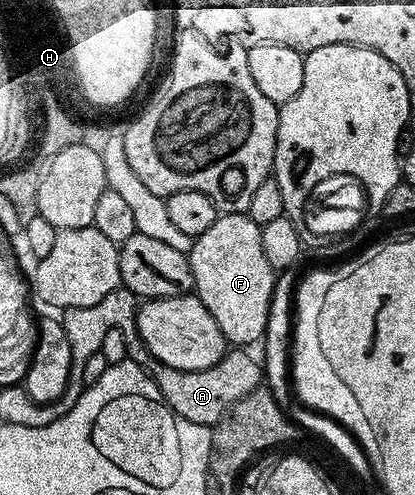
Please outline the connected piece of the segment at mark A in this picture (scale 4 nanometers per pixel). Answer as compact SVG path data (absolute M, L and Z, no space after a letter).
M119 289L108 293L104 301L96 301L96 305L87 307L67 307L61 312L60 322L64 333L68 333L68 345L72 345L72 369L71 380L81 380L84 373L84 365L92 353L103 350L102 342L109 331L119 327L126 334L130 342L129 358L146 368L152 376L154 384L160 389L163 400L180 417L184 417L193 423L199 423L208 428L213 428L226 418L234 404L247 398L264 383L264 367L256 358L253 359L246 349L230 349L224 358L216 365L199 371L185 371L184 369L172 369L168 365L158 362L152 357L152 353L146 347L136 322L136 297L131 291Z

